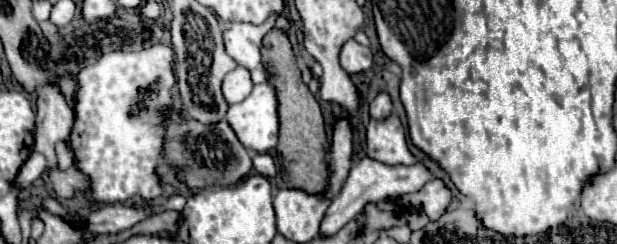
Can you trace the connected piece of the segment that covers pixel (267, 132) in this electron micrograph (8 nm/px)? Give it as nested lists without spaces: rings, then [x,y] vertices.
[[[269,83],[255,85],[245,101],[229,105],[225,119],[247,149],[257,153],[275,149],[279,117],[275,91]]]

